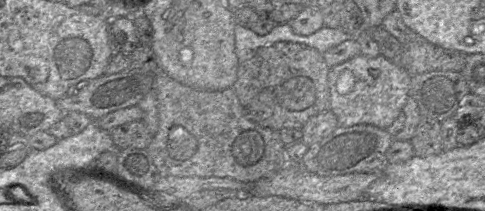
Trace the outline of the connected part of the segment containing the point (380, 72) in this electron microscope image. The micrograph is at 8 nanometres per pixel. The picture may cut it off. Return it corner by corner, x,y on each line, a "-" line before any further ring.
381,54
375,58
357,55
330,68
330,111
337,117
339,126
368,124
387,129
398,118
410,96
411,79
412,75
403,67

